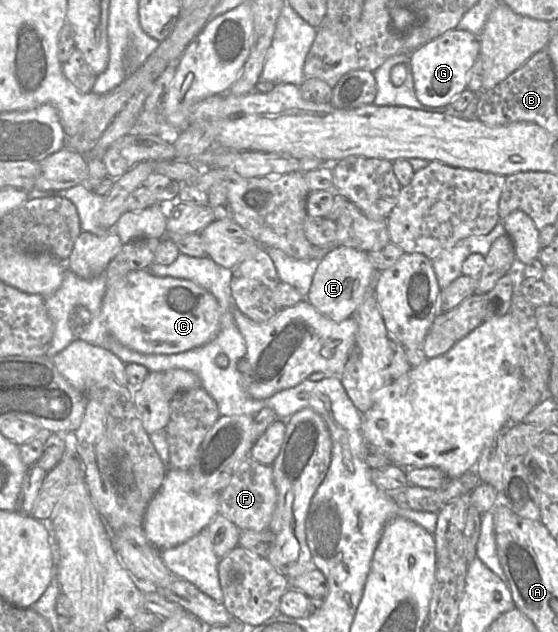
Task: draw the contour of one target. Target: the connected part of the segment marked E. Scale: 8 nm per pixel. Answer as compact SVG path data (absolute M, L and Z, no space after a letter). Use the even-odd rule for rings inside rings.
M335 245L317 262L305 300L324 316L342 322L350 318L362 303L368 290L372 289L378 272L370 262L367 252Z

